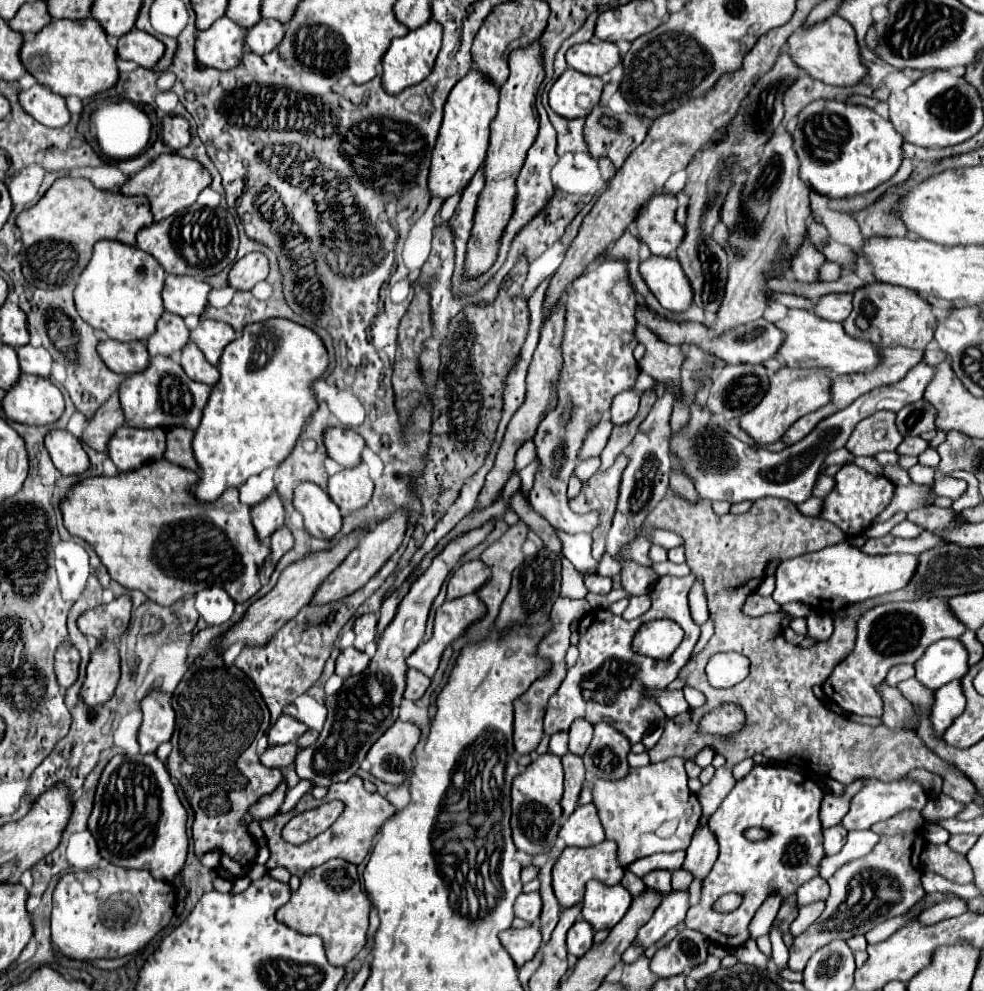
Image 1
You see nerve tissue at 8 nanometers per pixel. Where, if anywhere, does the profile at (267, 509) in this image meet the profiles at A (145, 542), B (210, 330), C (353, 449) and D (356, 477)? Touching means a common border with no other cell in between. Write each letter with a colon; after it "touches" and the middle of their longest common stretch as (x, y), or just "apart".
A: touches (254, 529)
B: apart
C: apart
D: apart

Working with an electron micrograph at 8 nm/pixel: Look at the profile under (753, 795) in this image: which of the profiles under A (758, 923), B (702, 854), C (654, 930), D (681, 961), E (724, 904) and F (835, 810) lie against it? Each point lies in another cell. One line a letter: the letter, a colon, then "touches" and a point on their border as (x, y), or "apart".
A: touches (760, 906)
B: touches (718, 848)
C: touches (685, 915)
D: touches (698, 931)
E: touches (723, 895)
F: touches (819, 811)

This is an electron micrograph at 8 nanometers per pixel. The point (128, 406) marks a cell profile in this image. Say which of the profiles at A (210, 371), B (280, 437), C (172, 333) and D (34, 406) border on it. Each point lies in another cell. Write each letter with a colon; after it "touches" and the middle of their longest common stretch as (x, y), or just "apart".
A: touches (190, 377)
B: touches (204, 408)
C: touches (161, 355)
D: apart

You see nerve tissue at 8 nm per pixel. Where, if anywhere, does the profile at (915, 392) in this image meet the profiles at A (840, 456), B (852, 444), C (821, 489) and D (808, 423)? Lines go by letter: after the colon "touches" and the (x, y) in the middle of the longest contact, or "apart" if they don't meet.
A: touches (826, 456)
B: touches (866, 417)
C: touches (813, 485)
D: touches (854, 401)

